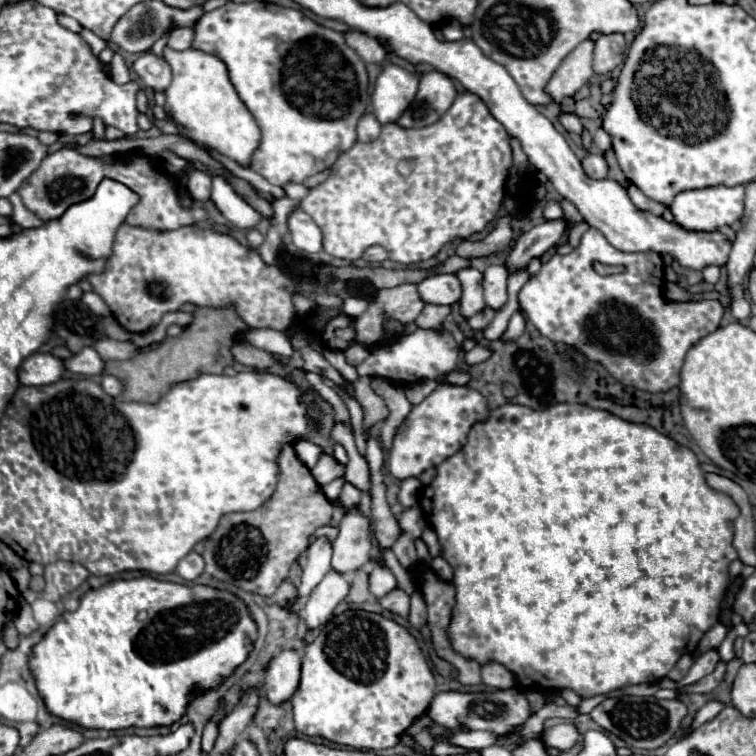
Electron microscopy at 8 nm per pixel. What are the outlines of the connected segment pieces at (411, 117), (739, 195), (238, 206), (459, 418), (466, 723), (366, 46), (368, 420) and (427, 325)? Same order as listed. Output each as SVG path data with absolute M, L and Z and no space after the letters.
M430 70L420 76L418 94L398 124L402 128L422 128L434 124L454 102L456 88L450 76Z
M710 186L700 190L686 190L674 198L670 210L674 214L674 222L688 230L712 232L724 224L732 226L744 214L744 186Z
M210 174L210 178L212 178L212 202L226 216L226 220L242 230L254 228L262 216L252 206L248 206L222 176Z
M438 386L424 402L414 406L408 418L398 426L394 444L388 452L388 472L398 480L406 480L420 476L430 466L442 464L466 444L466 436L472 424L486 420L486 416L488 404L480 392L468 386Z
M520 688L512 690L494 690L494 692L438 692L428 708L428 716L440 724L444 730L488 730L496 736L510 734L522 728L522 724L530 718L532 710L526 694Z
M350 30L344 32L346 44L364 60L364 62L380 62L386 56L386 50L382 48L382 44L358 30Z
M364 376L358 382L354 382L354 396L364 408L364 436L370 432L370 426L384 420L388 416L388 408L384 400L370 388L370 378Z
M426 304L420 316L416 318L416 326L424 330L442 330L444 318L450 314L450 306L436 306L436 304Z

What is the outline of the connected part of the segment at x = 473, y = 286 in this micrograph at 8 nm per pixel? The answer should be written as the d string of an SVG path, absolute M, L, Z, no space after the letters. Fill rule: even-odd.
M464 268L456 272L456 278L460 280L460 286L462 286L460 314L464 318L470 318L486 306L484 292L482 292L482 274L474 268Z

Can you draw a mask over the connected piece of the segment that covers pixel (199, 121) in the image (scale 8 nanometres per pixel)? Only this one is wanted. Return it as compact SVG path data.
M166 46L164 58L174 72L172 84L166 88L168 117L192 142L206 144L208 148L228 156L230 160L248 166L254 150L260 144L260 128L230 84L226 66L216 56L192 48L176 52Z

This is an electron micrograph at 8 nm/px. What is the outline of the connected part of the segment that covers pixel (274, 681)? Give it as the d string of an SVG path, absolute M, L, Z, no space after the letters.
M280 650L266 666L264 692L272 704L288 700L300 682L300 654L298 650Z

